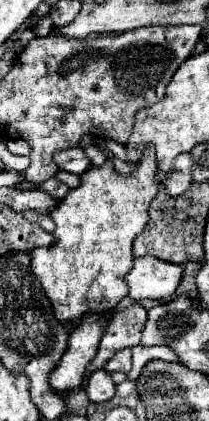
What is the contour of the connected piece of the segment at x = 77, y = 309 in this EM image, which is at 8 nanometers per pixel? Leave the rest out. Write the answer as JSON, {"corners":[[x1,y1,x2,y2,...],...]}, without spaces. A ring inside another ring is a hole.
{"corners":[[153,147,145,149,143,159,141,159,141,163,135,165,135,169,137,169,137,171,133,171,129,177,121,177,121,175,113,169,113,163,111,163,109,159,105,161,103,167,95,167,95,165,91,165,91,169,89,169,87,173,81,175,81,185,79,185,77,189,71,189,71,191,67,193,67,197,59,203,59,207,55,209,55,213,51,213,51,219,53,219,55,225,57,225,57,229,55,229,55,245,51,245,51,247,39,247,39,249,35,249,35,251,31,253,31,269,33,269,33,273,35,273,35,277,39,279,39,283,41,283,43,291,45,291,45,295,49,297,49,301,51,301,51,305,53,305,53,311,55,311,55,317,59,319,59,323,67,323,67,325,75,327,75,325,81,323,81,317,83,317,85,313,97,313,97,315,103,313,103,315,107,315,107,313,111,313,111,311,119,305,121,299,127,297,125,275,127,275,127,271,131,271,131,265,133,265,133,259,135,259,135,257,133,257,133,249,131,249,131,245,133,245,133,239,135,239,135,237,147,227,147,221,149,221,147,209,149,209,151,199,153,199,153,197,157,195,157,191,159,191,159,183,155,181,155,169,157,169,157,163,155,163]]}

